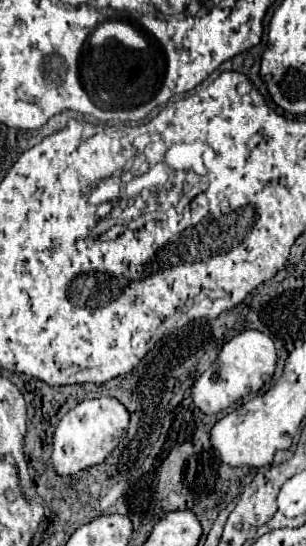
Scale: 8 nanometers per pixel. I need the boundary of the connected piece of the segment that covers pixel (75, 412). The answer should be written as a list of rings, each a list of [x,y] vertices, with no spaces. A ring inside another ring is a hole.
[[[93,398],[83,400],[73,410],[69,410],[59,422],[53,438],[53,472],[57,476],[73,476],[85,468],[101,464],[121,440],[129,426],[129,412],[115,398]]]

